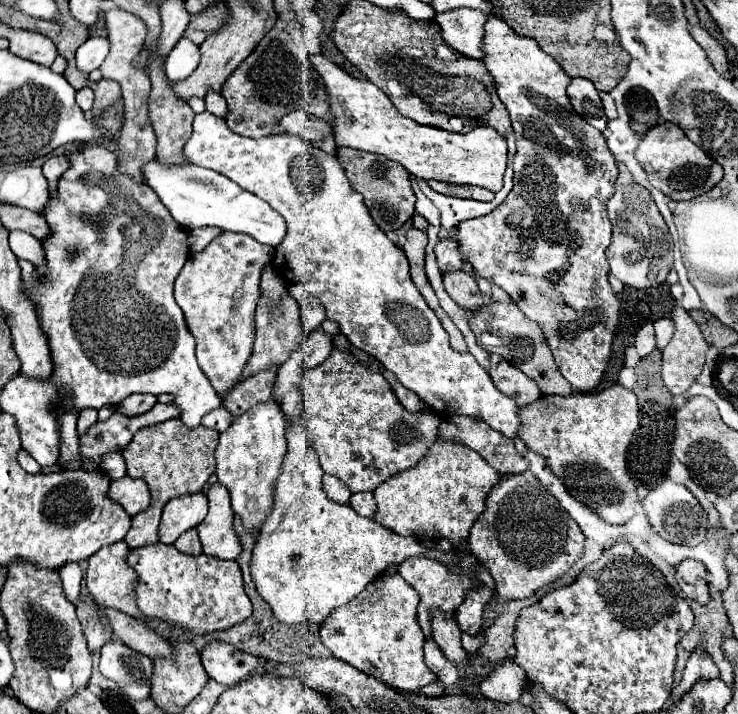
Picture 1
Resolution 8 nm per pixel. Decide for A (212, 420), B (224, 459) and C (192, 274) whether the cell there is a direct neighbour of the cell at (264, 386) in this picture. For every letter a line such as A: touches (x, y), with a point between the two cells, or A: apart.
A: touches (229, 411)
B: touches (254, 405)
C: touches (233, 389)

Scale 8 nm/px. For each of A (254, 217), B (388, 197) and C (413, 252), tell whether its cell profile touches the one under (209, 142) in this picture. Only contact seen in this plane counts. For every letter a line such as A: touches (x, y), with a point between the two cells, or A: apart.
A: touches (249, 192)
B: touches (359, 194)
C: touches (419, 290)

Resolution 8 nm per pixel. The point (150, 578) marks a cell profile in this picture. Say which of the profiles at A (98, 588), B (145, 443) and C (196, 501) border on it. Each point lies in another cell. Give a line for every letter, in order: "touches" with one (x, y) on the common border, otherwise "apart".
A: touches (135, 585)
B: touches (144, 546)
C: touches (165, 544)

